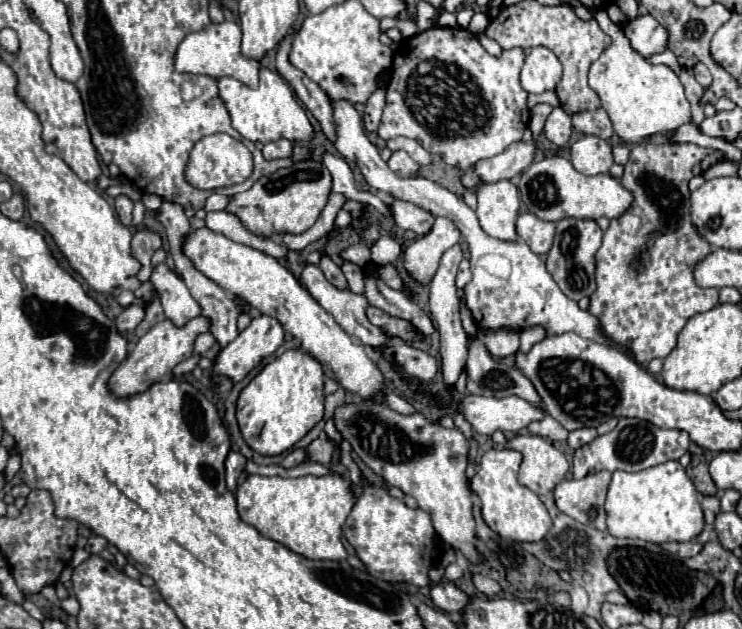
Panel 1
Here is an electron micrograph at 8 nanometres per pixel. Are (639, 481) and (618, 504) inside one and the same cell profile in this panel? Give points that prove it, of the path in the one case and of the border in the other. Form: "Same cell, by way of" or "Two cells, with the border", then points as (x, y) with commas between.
Same cell, by way of (625, 491)

